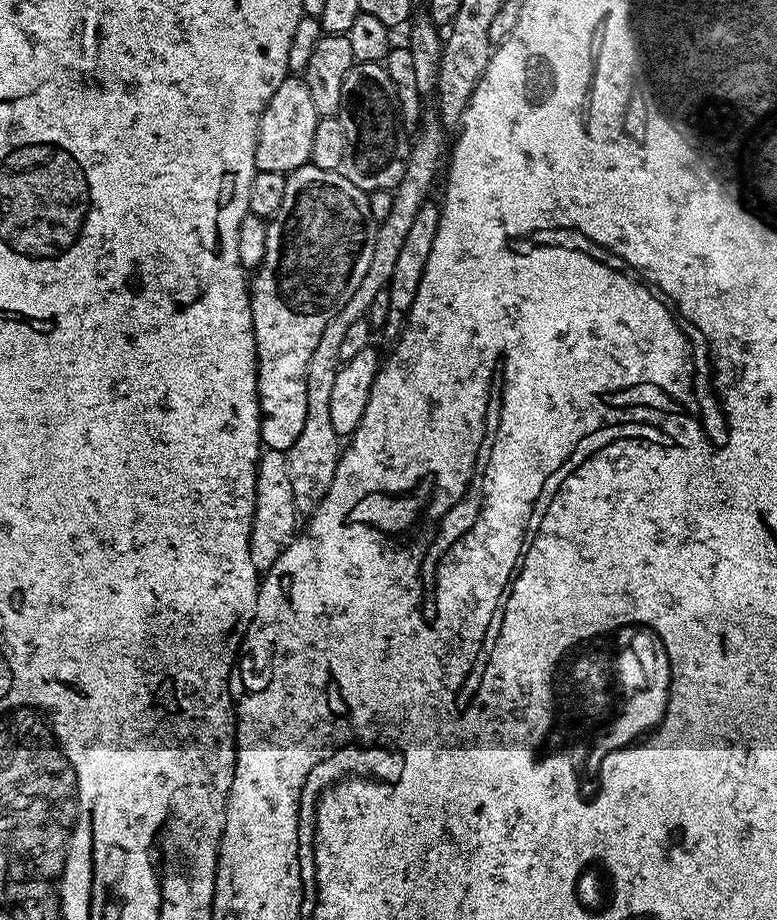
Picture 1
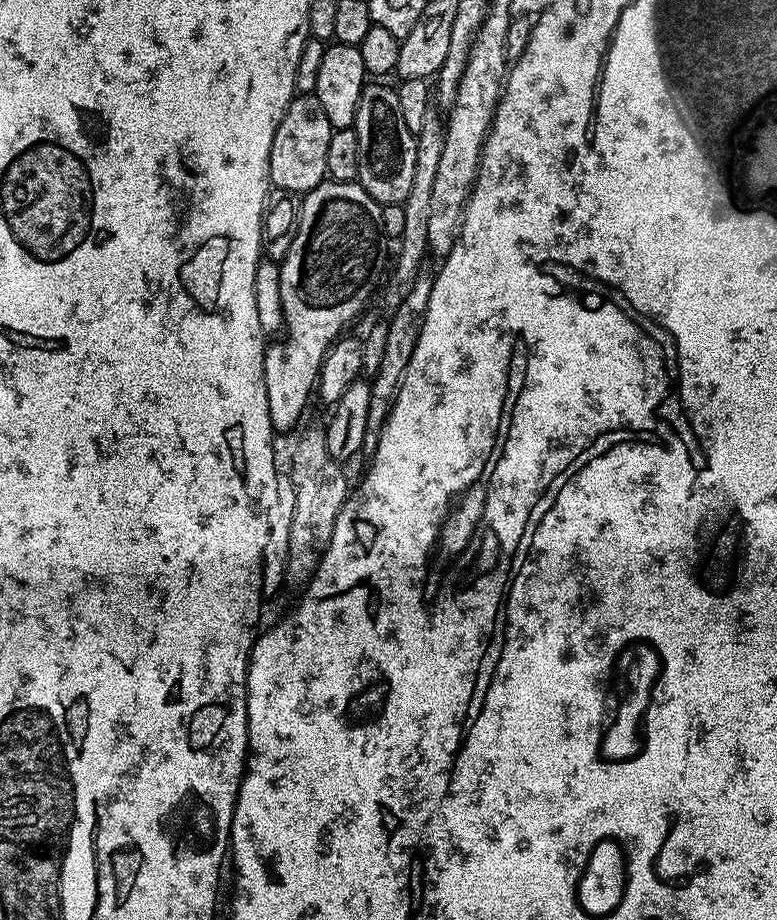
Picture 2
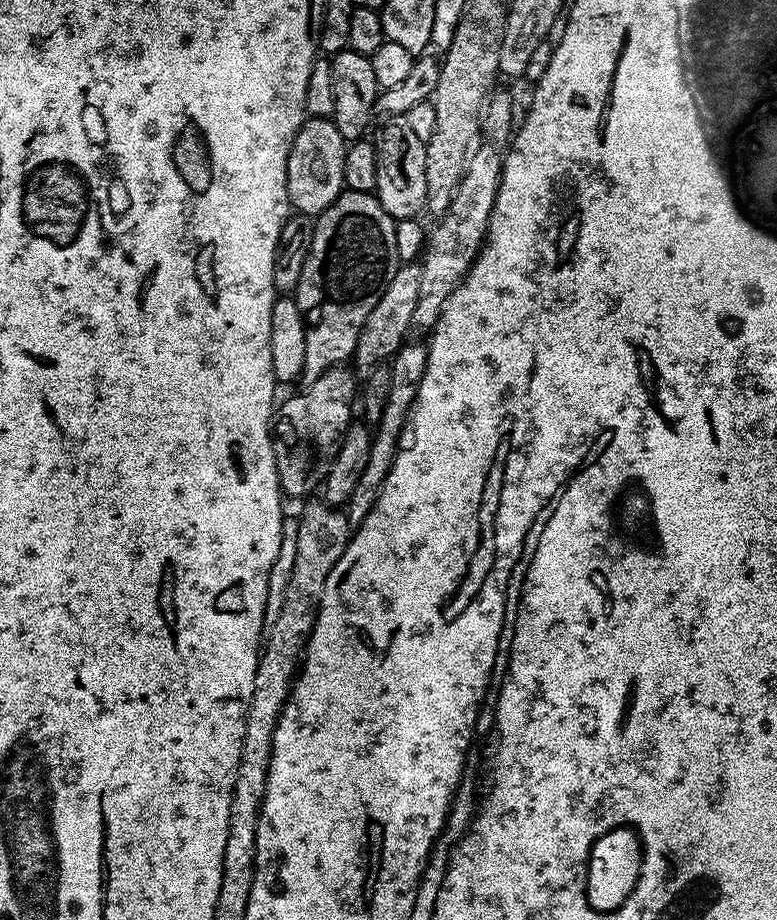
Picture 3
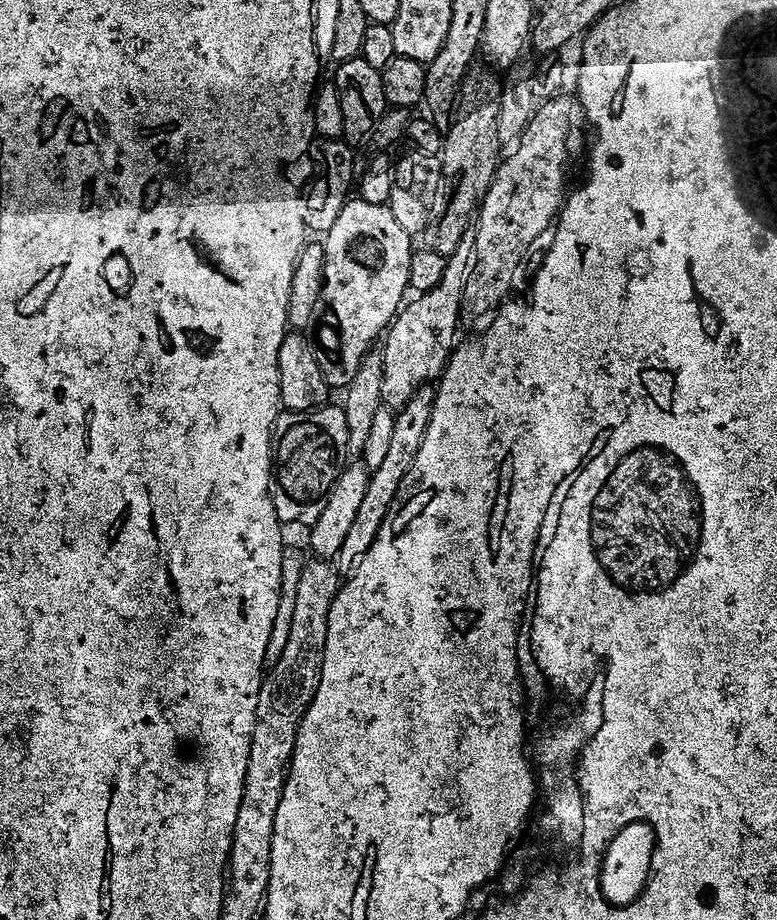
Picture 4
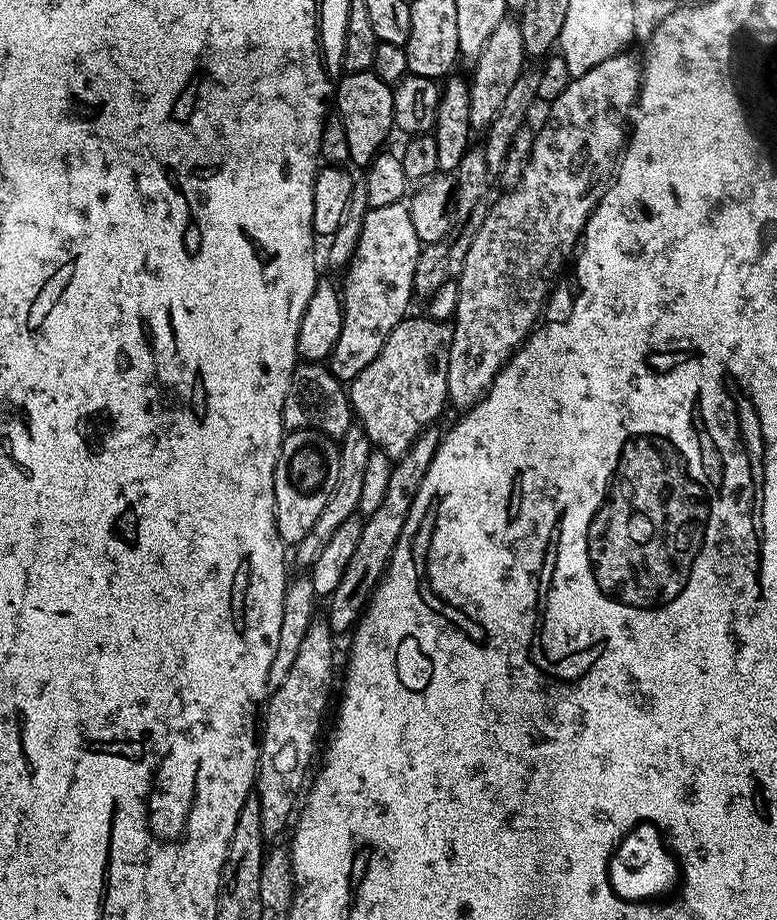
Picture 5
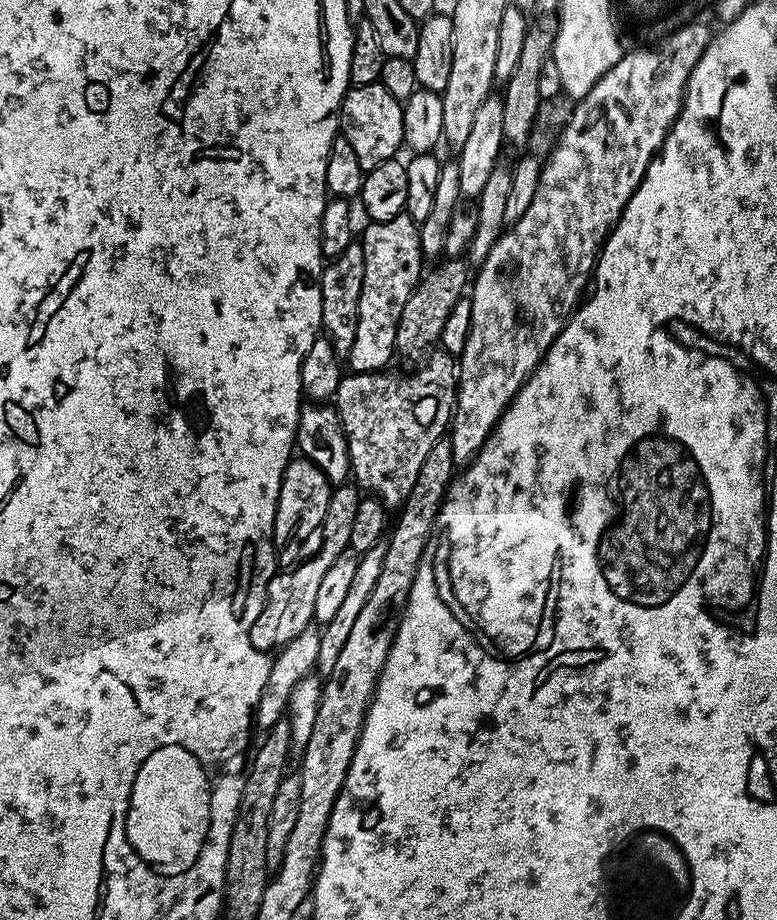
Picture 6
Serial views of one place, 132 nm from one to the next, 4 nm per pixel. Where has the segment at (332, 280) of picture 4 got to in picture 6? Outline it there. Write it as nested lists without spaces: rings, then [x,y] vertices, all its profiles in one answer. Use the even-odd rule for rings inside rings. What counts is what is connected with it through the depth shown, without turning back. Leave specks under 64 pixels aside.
[[[407,211],[386,222],[372,222],[367,226],[362,237],[366,274],[362,278],[362,298],[358,302],[358,334],[354,334],[354,346],[350,346],[346,357],[347,367],[349,364],[352,372],[378,372],[391,365],[388,363],[394,360],[402,306],[406,306],[406,298],[410,298],[419,284],[426,264],[420,248],[420,229]]]

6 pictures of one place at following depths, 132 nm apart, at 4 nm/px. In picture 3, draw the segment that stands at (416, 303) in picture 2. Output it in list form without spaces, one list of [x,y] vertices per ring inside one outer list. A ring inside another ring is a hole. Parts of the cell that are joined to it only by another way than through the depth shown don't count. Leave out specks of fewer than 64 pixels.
[[[423,339],[412,340],[400,345],[396,355],[390,361],[392,373],[390,374],[390,394],[382,410],[382,416],[374,424],[372,432],[372,445],[370,446],[370,462],[366,462],[366,470],[362,470],[362,478],[358,478],[358,486],[354,486],[354,494],[350,494],[346,505],[346,515],[349,525],[355,526],[362,523],[366,514],[374,506],[381,488],[384,487],[386,478],[392,469],[392,463],[396,452],[400,448],[400,436],[408,427],[412,404],[418,394],[418,386],[422,382],[422,374],[426,374],[426,358],[428,357],[428,346]]]

